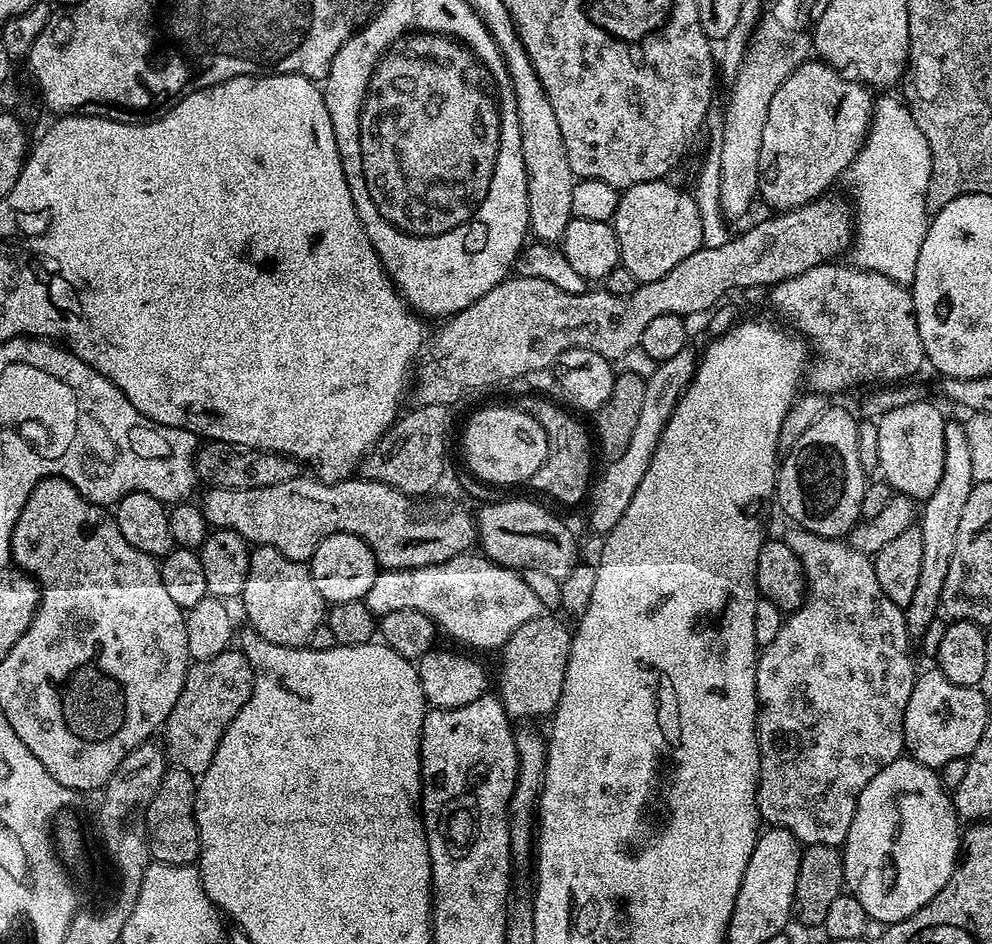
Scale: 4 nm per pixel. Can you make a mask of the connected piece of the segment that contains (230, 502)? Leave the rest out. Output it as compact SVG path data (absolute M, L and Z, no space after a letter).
M301 474L274 486L258 486L246 490L209 487L204 500L202 499L204 517L213 529L234 530L242 534L242 538L247 540L249 545L276 548L286 554L286 558L301 562L311 561L314 550L318 550L320 543L330 538L330 534L354 534L362 538L366 546L370 546L377 565L384 570L441 564L455 556L471 553L477 543L473 513L468 513L464 508L455 508L452 504L440 504L432 509L423 508L420 505L423 503L407 496L405 492L399 492L394 486L386 486L373 480L342 478L336 484L327 484L319 478L307 475Z

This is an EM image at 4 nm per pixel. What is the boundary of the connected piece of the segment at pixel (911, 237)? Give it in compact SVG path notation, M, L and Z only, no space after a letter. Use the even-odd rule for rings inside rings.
M884 94L875 101L872 111L872 125L868 128L868 136L858 150L854 162L842 177L848 183L847 195L854 205L854 243L850 249L851 263L857 268L865 268L868 272L877 272L894 282L908 286L914 278L914 270L918 270L918 250L922 250L922 242L928 233L930 213L924 195L930 182L930 166L932 155L930 146L918 130L918 122L910 114L907 104L896 94Z

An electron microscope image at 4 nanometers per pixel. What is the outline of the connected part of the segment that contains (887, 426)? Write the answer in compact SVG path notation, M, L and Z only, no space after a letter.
M927 399L898 406L898 410L890 410L876 424L878 430L879 471L884 472L883 479L892 487L893 493L910 496L917 502L927 500L930 494L942 482L942 462L946 462L946 438L943 416Z

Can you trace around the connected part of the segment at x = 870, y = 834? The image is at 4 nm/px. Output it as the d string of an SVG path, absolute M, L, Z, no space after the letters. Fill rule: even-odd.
M901 758L890 762L890 766L878 770L878 774L874 774L874 778L870 778L870 782L866 782L866 786L858 798L858 806L854 810L854 822L850 822L850 834L844 839L842 855L844 858L844 883L847 891L854 898L858 898L858 902L862 902L862 910L866 910L869 921L881 920L881 925L884 926L896 924L910 914L914 914L922 906L926 906L926 902L930 902L930 898L934 898L934 894L938 894L938 890L942 890L942 886L946 886L956 865L956 857L960 854L961 835L962 824L956 814L956 805L949 789L942 786L937 769L927 768L925 764L919 764L917 760L911 758Z

